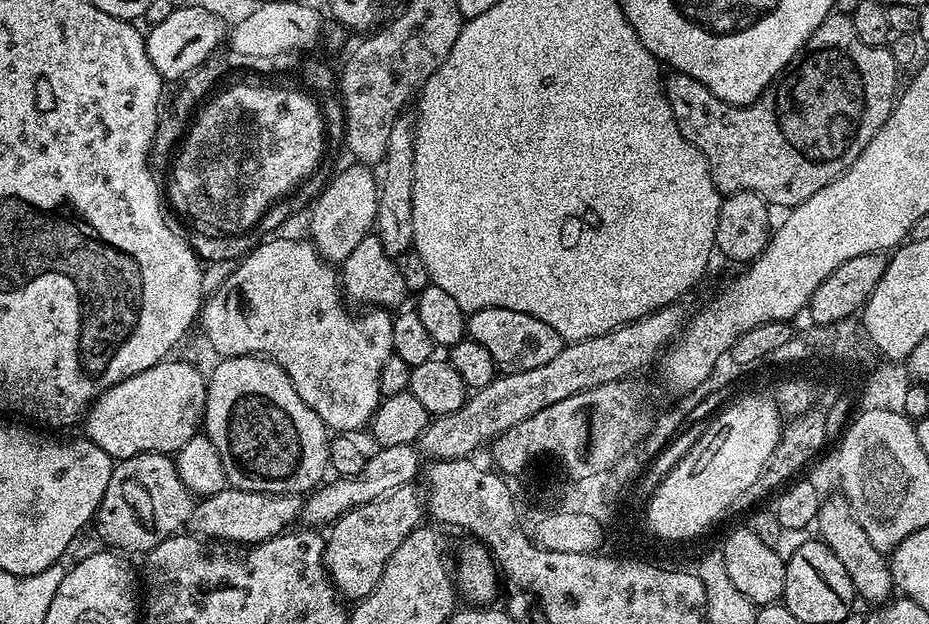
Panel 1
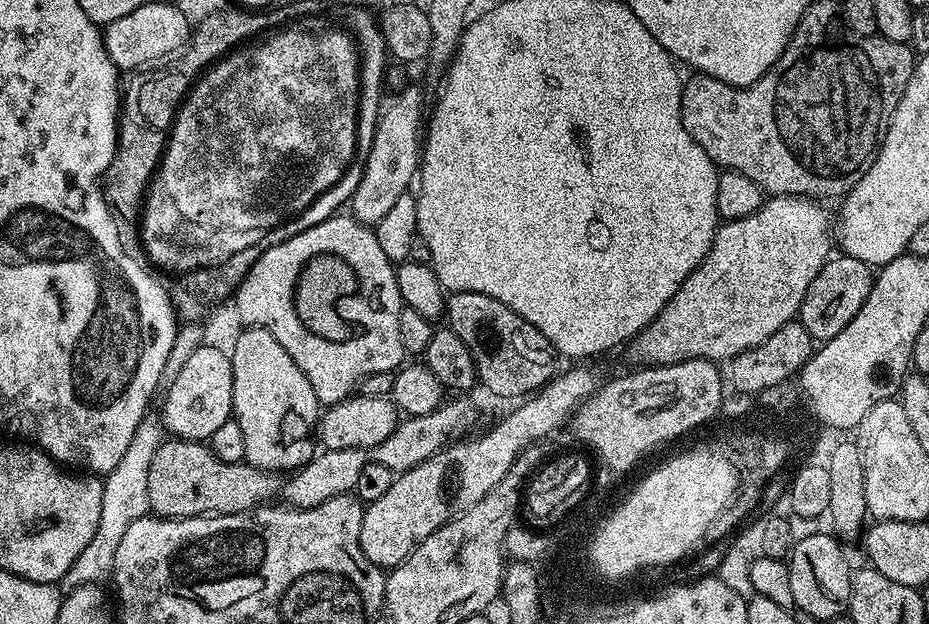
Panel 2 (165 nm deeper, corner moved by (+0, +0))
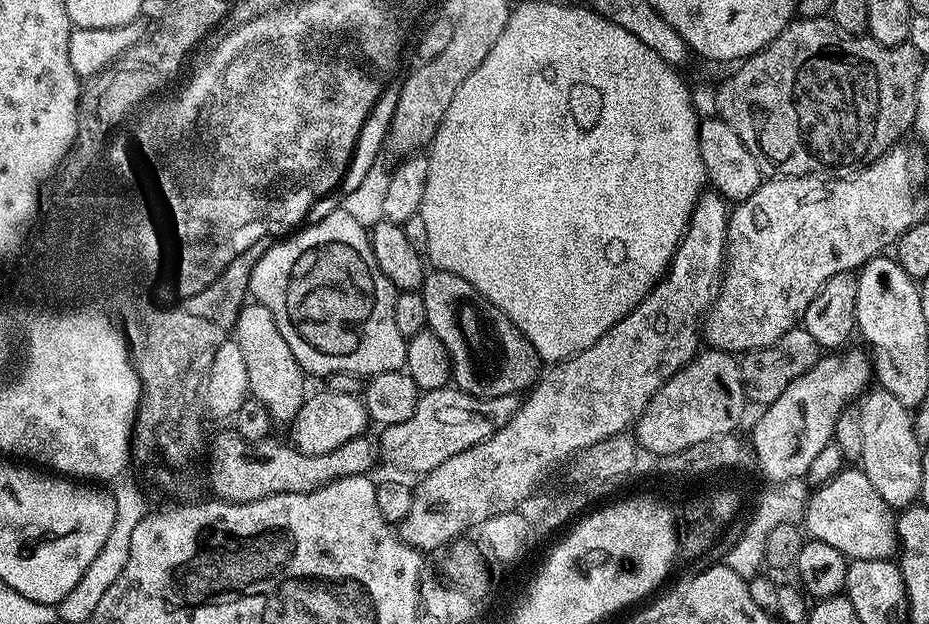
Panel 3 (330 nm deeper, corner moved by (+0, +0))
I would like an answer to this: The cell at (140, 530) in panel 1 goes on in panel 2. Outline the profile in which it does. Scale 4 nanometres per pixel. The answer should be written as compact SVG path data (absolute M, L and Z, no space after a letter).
M168 438L158 446L149 470L149 509L161 518L183 518L186 516L225 516L250 512L263 505L272 495L279 493L282 480L275 472L255 468L247 462L222 462L212 453L207 443L194 440Z

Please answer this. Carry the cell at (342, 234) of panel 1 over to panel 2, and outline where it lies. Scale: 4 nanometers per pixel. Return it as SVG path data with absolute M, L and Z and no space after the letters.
M404 88L380 113L376 122L374 138L370 142L370 154L363 161L364 173L358 190L350 201L351 215L362 224L375 226L413 187L418 176L422 155L422 133L426 128L424 96L416 88Z

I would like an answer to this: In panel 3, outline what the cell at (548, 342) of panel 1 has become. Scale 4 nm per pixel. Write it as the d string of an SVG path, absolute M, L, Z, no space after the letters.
M432 270L424 277L422 291L426 302L428 327L434 334L438 334L438 338L442 338L442 346L446 346L450 354L451 383L455 387L478 398L498 398L516 396L537 383L542 372L542 361L534 346L530 346L527 338L508 321L506 314L502 314L502 310L498 310L498 306L494 306L481 292L474 290L474 286L466 282L466 278L458 278L458 274Z

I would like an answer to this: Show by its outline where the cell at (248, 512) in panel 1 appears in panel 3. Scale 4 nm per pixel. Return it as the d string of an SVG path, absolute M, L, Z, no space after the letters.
M455 386L430 390L421 395L418 406L406 422L384 428L378 436L378 452L396 468L405 468L408 472L423 474L434 470L446 458L478 446L478 442L488 440L515 414L518 407L516 396L498 398L478 398L460 391Z

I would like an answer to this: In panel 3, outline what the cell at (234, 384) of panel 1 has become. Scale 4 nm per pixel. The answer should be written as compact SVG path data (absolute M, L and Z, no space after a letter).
M245 303L238 314L234 338L242 349L242 358L246 361L249 393L260 400L262 406L266 406L266 410L270 410L273 421L295 420L298 410L306 399L306 391L304 392L306 373L298 366L290 346L286 346L286 338L282 338L282 330L278 330L274 314L270 314L270 310L266 310L266 306L261 304Z

